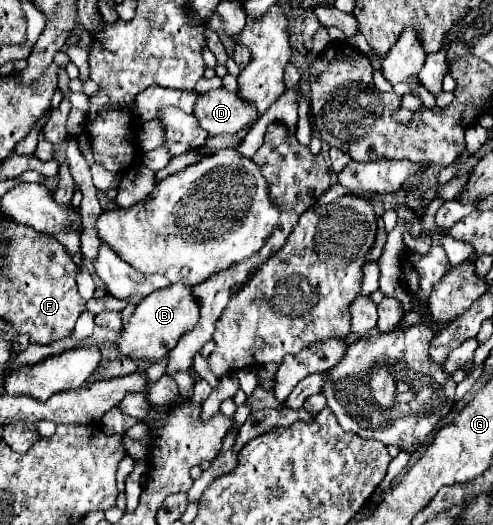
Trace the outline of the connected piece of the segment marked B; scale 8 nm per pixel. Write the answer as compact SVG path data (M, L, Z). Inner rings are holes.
M173 283L165 289L153 291L147 295L135 309L131 321L123 327L119 337L119 351L131 359L151 359L161 361L171 347L175 347L177 339L195 327L199 321L199 299L193 295L193 285L189 283Z

